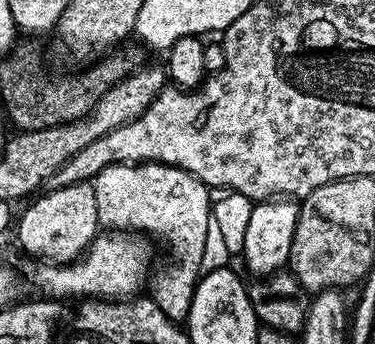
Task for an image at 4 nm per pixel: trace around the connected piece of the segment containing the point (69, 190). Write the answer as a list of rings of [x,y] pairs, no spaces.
[[[94,182],[51,187],[36,194],[27,205],[28,207],[17,215],[19,243],[29,254],[43,259],[39,261],[46,261],[51,265],[69,263],[80,258],[88,245],[95,240],[95,236],[100,234],[101,224],[97,217],[97,193]]]

